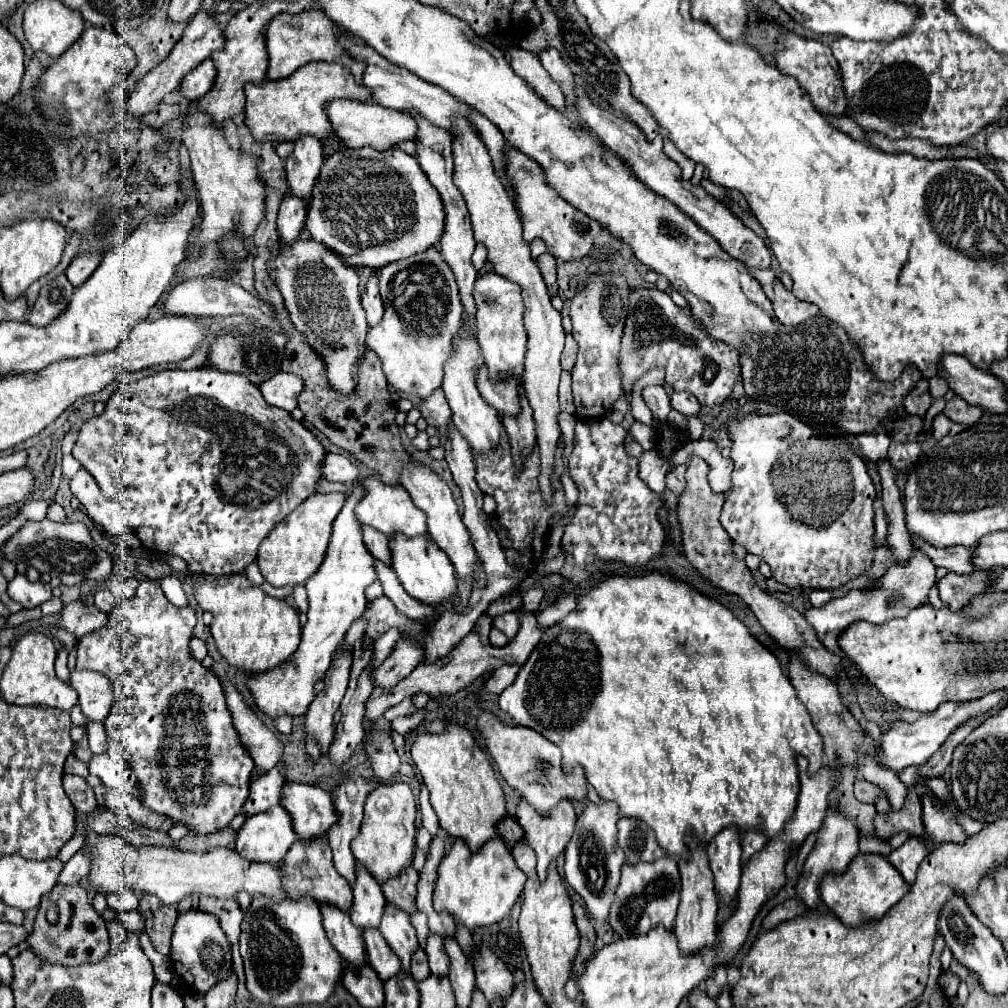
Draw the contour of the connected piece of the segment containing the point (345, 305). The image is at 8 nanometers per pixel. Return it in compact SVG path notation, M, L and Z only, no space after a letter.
M301 236L293 246L283 246L275 262L269 264L271 278L279 286L289 318L303 338L325 358L329 384L341 394L353 394L357 376L355 360L363 352L367 336L365 310L359 298L359 276L339 256L323 244Z

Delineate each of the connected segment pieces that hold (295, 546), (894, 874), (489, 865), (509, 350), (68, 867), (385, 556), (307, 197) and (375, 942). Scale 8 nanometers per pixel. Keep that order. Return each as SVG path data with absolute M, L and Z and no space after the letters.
M313 494L301 506L297 506L271 534L263 540L257 554L257 564L263 578L275 588L299 586L311 578L325 560L325 552L331 540L333 520L343 508L345 494Z
M859 852L843 876L825 876L819 888L821 900L837 914L837 918L845 926L851 928L863 928L869 922L879 920L909 890L911 884L907 884L903 876L899 876L899 872L889 864L887 858L867 852Z
M497 836L479 852L471 852L463 840L455 840L439 864L439 878L435 886L435 910L449 912L457 922L469 930L491 926L503 920L517 902L525 884L523 872L513 862L511 850Z
M495 272L479 274L473 298L477 304L477 340L481 346L483 362L491 372L491 380L501 380L507 374L521 374L527 350L527 332L523 326L523 298L521 288Z
M77 852L61 870L59 874L59 884L77 884L81 882L89 872L89 858L83 852Z
M363 526L363 540L367 544L367 550L377 560L381 560L383 564L389 564L391 566L391 550L389 550L387 536L383 536L381 532L377 532L377 530L369 528L369 526Z
M301 136L295 140L295 150L287 158L285 172L289 188L303 204L311 202L311 192L315 180L319 178L319 170L323 166L323 150L321 142L315 136Z
M377 930L363 932L363 940L365 940L369 966L375 968L375 972L379 974L379 978L383 982L387 982L391 976L395 976L401 970L399 958L393 954L389 944L385 942L385 938Z

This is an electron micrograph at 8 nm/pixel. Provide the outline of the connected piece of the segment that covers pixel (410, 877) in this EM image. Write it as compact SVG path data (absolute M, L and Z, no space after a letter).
M409 866L403 876L395 876L391 880L387 880L387 884L383 882L383 894L387 898L387 902L395 904L395 908L407 912L407 914L415 914L417 906L415 906L415 896L417 896L417 880L419 874L415 872L413 866Z

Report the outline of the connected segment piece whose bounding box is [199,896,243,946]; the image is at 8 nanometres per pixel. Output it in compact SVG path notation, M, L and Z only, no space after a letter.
M201 896L199 898L199 908L203 912L219 918L219 924L221 924L221 928L223 928L231 946L239 944L243 912L241 912L237 900L217 900L217 898L211 898L211 896Z

